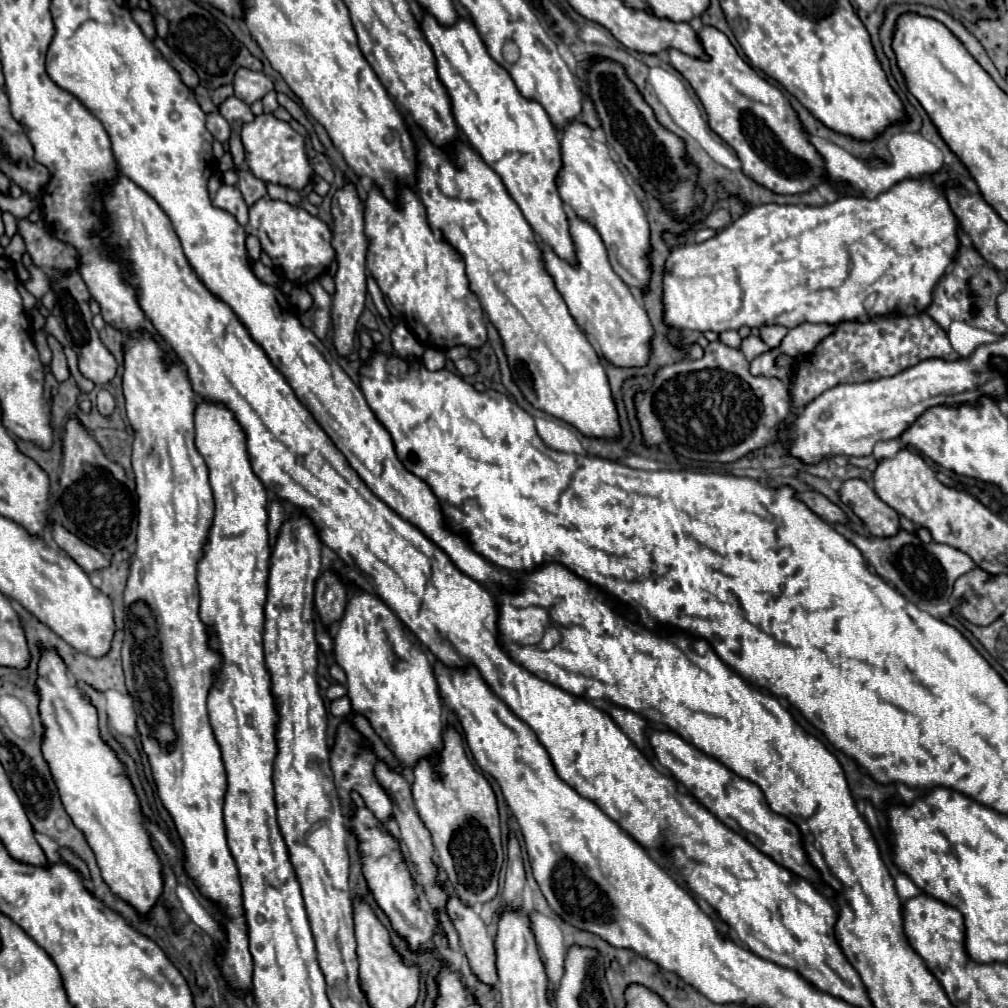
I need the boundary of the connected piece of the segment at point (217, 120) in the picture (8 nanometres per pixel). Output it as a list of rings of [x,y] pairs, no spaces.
[[[219,110],[207,114],[207,130],[213,134],[215,140],[227,142],[229,140],[229,124],[227,120],[219,114]]]

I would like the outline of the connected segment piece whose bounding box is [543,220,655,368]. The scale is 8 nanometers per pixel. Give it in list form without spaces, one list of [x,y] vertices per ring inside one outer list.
[[[571,220],[569,224],[571,238],[577,248],[579,268],[573,268],[569,262],[561,260],[553,250],[545,250],[543,258],[547,264],[547,272],[553,276],[557,290],[567,302],[575,322],[593,340],[593,344],[609,364],[619,368],[645,366],[651,358],[651,340],[655,332],[643,304],[635,298],[635,294],[623,284],[623,280],[611,268],[599,232],[595,232],[591,224],[581,220]]]

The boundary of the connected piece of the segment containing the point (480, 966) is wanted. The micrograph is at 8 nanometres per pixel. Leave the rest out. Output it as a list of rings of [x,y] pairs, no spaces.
[[[457,896],[447,904],[447,912],[453,920],[455,930],[459,932],[461,946],[469,960],[473,974],[491,988],[497,988],[497,970],[495,970],[495,932],[483,924],[475,908],[465,906]]]

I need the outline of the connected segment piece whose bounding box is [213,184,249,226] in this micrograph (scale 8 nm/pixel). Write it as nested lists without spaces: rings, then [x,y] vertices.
[[[223,184],[223,186],[219,188],[219,192],[215,194],[215,198],[213,198],[213,204],[215,204],[217,208],[223,208],[223,210],[231,212],[231,214],[237,218],[239,224],[245,226],[245,224],[249,222],[247,204],[245,204],[241,192],[237,190],[237,186],[227,186],[227,184]]]

